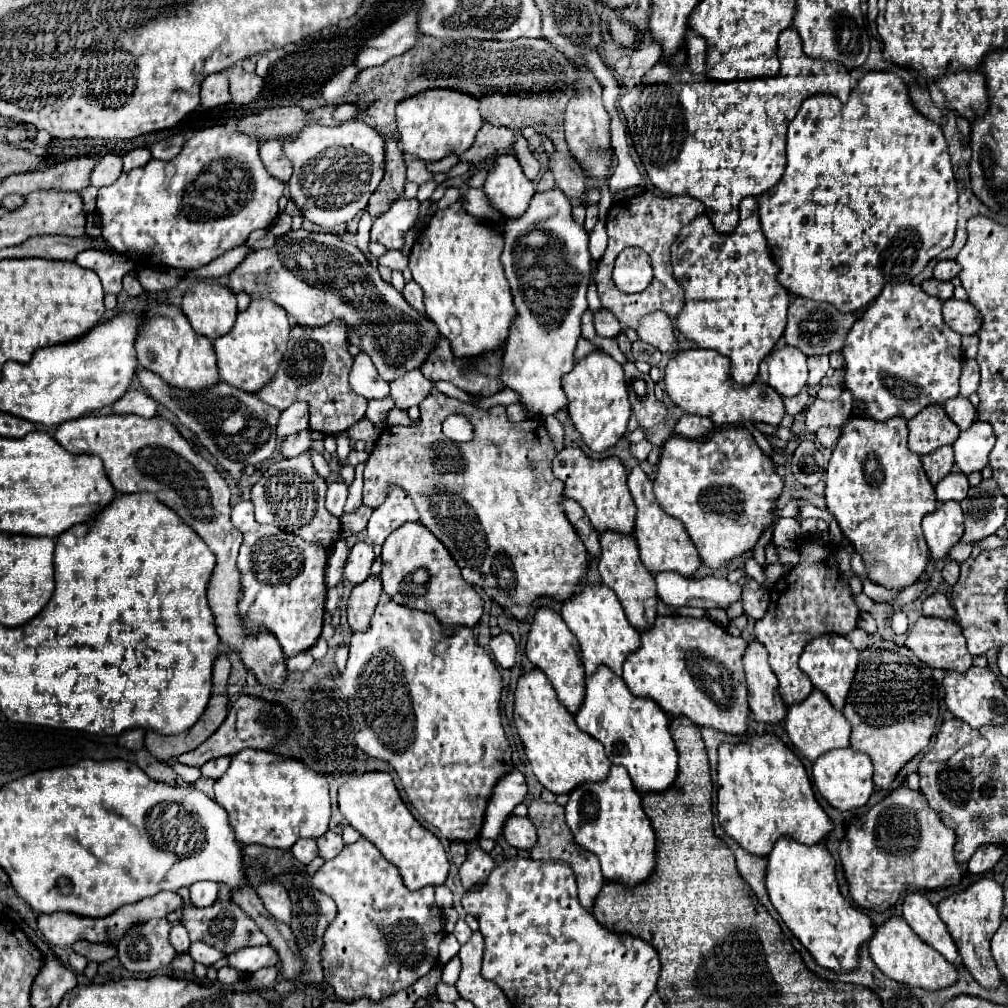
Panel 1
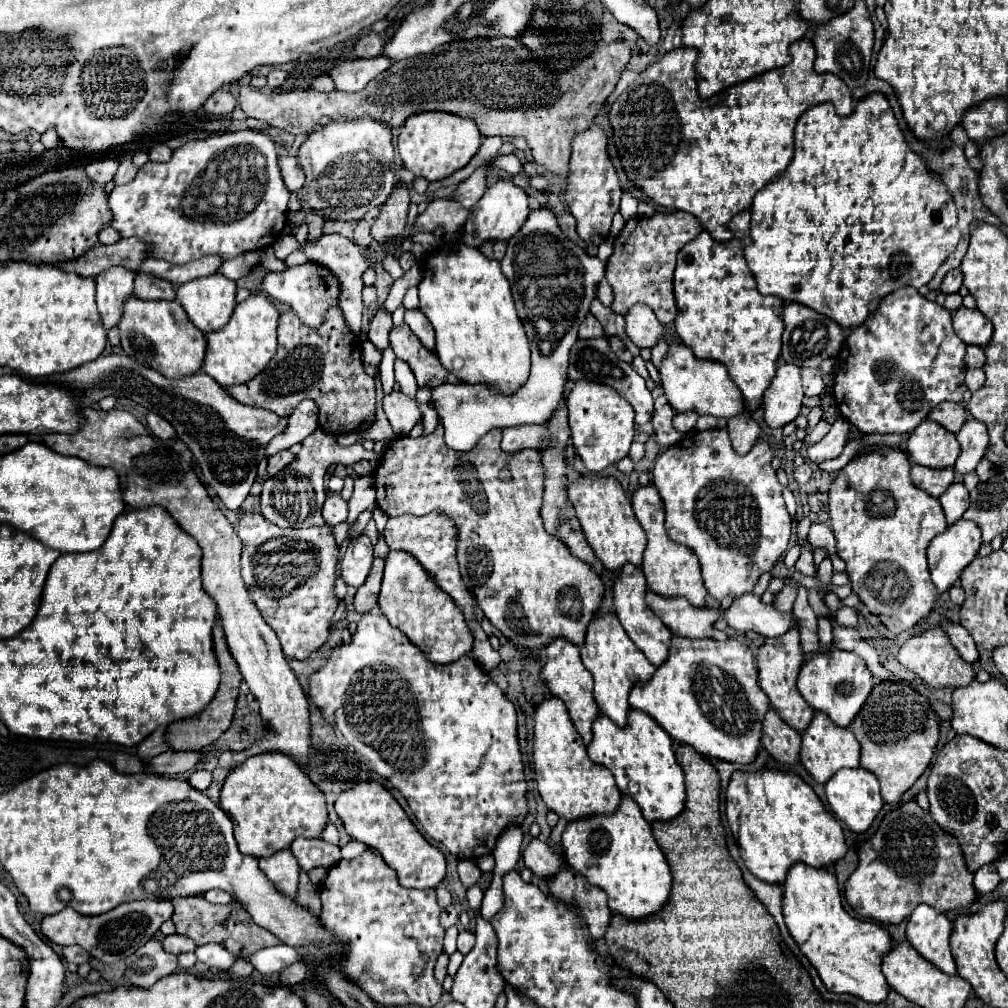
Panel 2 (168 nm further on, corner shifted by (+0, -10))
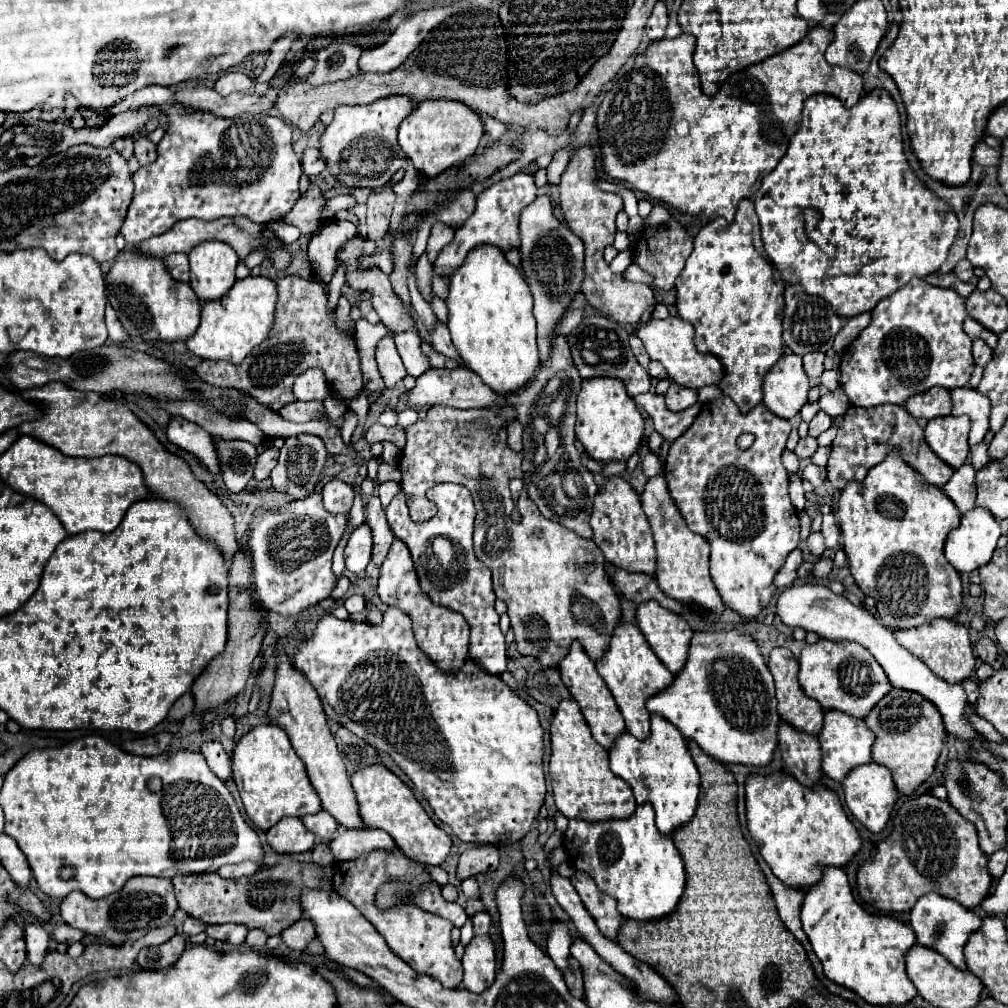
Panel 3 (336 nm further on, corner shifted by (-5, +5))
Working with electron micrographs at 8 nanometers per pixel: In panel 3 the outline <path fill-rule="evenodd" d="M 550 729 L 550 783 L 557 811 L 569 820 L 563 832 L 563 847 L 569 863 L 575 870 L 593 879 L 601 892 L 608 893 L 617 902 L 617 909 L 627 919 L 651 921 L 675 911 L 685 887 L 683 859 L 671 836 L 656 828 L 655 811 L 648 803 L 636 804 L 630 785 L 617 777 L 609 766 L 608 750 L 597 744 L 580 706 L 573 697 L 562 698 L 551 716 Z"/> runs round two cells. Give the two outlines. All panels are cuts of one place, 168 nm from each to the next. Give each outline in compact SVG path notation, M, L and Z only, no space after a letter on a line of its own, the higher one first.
M573 697L562 698L554 708L549 729L552 752L548 769L557 811L568 820L578 818L598 822L632 815L637 807L632 789L610 769L608 750L595 741Z
M648 803L637 804L632 815L623 819L605 819L603 821L584 821L570 819L563 832L563 847L568 854L569 863L575 870L584 872L593 879L601 892L608 893L617 902L617 909L627 919L651 921L660 919L675 911L685 887L685 869L683 859L674 846L671 836L660 833L656 828L655 811Z

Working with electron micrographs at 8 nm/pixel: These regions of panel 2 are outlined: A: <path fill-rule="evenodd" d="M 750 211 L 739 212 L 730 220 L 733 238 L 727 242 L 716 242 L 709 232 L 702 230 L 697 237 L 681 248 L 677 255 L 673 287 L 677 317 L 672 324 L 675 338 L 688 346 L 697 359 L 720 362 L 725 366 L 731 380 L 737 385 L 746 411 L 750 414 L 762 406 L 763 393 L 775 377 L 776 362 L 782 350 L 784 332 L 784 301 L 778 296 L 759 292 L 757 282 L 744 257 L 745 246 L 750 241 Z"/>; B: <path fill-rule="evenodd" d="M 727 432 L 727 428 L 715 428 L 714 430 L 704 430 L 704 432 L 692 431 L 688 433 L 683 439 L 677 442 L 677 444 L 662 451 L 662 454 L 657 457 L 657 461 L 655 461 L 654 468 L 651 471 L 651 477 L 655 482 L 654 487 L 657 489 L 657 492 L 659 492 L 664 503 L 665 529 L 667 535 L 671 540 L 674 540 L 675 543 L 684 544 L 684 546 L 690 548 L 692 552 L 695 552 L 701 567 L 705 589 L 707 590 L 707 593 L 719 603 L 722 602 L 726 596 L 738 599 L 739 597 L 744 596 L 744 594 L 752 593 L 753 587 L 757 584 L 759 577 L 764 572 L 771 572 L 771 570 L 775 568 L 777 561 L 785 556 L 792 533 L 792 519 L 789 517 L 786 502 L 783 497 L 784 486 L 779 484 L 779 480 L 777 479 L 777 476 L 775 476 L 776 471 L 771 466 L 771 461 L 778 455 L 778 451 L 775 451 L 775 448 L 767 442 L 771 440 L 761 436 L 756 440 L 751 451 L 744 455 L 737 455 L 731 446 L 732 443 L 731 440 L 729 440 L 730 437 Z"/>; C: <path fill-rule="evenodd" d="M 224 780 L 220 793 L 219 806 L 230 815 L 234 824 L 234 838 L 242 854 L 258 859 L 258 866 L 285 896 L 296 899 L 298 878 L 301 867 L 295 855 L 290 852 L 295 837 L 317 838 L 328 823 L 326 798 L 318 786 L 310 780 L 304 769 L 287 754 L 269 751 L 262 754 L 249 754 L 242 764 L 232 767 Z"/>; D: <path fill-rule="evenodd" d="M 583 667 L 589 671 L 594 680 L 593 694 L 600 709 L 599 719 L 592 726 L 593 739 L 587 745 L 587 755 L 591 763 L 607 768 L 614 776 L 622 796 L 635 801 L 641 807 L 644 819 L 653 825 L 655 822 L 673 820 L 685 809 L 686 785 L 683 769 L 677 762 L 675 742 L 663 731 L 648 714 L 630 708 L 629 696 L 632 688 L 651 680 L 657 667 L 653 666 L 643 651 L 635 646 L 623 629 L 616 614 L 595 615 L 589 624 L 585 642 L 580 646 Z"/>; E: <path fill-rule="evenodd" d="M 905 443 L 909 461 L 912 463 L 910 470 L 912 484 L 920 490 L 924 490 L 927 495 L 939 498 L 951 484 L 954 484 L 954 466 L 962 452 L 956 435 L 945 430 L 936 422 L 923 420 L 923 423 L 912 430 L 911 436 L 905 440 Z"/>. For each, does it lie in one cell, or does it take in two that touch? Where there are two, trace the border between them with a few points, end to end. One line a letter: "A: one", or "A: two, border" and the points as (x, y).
A: one
B: one
C: two, border (289, 847), (282, 847), (272, 854), (258, 859)
D: two, border (630, 708), (624, 726), (614, 723), (606, 715), (600, 713)
E: two, border (912, 464), (917, 463), (935, 469), (953, 467)

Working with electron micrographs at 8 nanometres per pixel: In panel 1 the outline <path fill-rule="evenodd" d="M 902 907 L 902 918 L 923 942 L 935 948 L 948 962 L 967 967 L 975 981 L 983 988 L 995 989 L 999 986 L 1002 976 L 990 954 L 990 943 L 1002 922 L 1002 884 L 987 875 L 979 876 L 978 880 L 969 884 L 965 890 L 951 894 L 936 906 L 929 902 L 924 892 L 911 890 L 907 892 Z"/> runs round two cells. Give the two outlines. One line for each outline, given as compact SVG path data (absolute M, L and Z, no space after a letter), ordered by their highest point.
M987 875L979 876L965 890L958 894L951 894L949 898L941 900L936 905L938 914L955 941L960 954L959 964L967 967L975 981L983 988L995 989L1002 981L990 952L991 937L1002 922L1002 908L1004 907L1004 890L1002 884L997 883Z
M907 892L902 904L902 918L923 942L935 948L948 962L959 964L960 954L946 924L941 920L936 906L929 902L924 892Z

